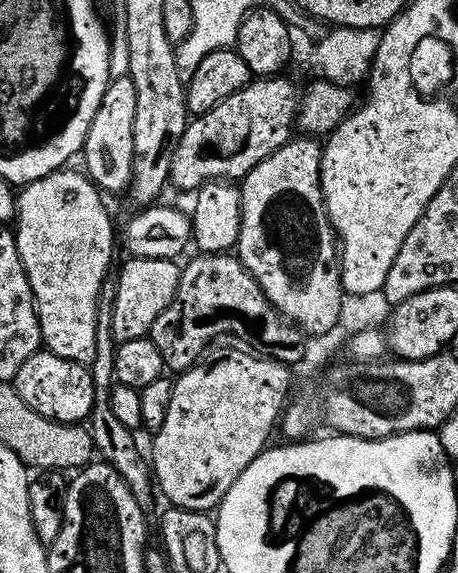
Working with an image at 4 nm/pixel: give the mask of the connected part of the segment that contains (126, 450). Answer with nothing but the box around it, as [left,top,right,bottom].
[90,273,154,509]

